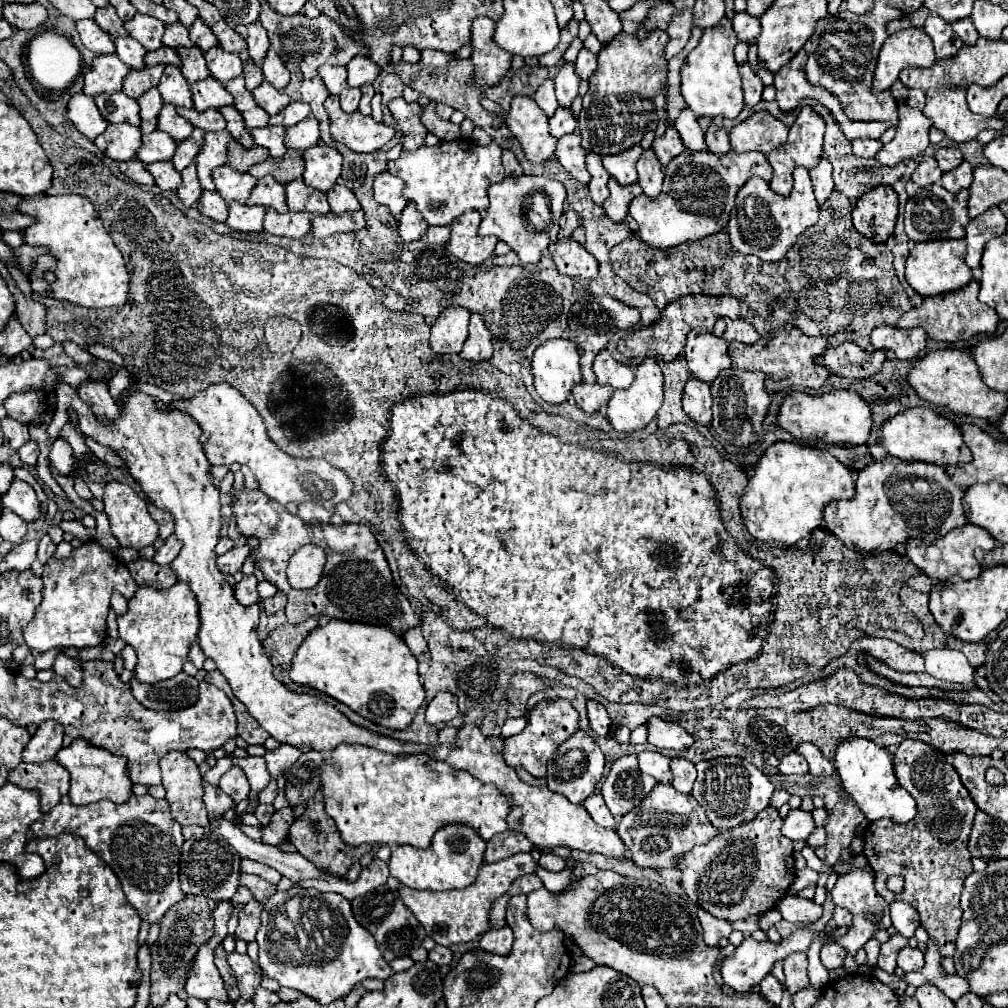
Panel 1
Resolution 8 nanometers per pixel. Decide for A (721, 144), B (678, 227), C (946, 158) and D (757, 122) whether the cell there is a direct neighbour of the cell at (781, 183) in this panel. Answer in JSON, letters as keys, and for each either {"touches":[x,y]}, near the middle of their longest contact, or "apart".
{"A":"apart","B":{"touches":[771,167]},"C":"apart","D":{"touches":[782,145]}}

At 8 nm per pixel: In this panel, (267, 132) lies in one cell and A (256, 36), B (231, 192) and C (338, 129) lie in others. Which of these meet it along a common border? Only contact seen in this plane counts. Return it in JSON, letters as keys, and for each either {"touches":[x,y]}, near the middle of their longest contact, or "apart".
{"A":"apart","B":"apart","C":"apart"}

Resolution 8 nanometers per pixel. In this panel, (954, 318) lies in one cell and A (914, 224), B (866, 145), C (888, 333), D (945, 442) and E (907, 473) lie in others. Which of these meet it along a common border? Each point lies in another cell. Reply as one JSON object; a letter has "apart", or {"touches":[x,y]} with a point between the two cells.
{"A":"apart","B":"apart","C":{"touches":[913,327]},"D":"apart","E":"apart"}

